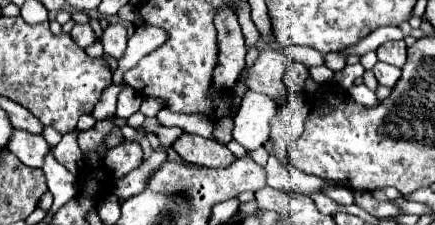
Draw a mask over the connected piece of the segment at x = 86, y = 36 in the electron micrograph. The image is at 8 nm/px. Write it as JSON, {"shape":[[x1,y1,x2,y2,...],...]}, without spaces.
{"shape":[[75,24,75,28,71,30,71,38,81,48,87,48,89,44,93,44,97,40,97,36,95,36,95,32,93,32,93,28,89,24]]}

